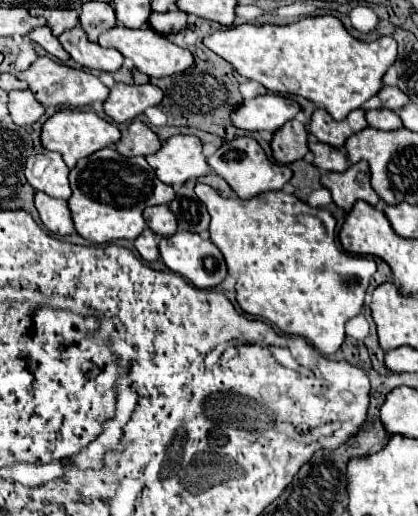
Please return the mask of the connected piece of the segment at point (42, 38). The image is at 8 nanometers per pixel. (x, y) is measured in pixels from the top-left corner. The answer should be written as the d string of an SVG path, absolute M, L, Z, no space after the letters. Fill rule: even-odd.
M45 26L33 28L27 36L29 36L35 44L39 44L41 48L45 48L45 50L47 50L51 56L55 56L57 60L61 60L61 62L67 62L67 60L69 60L69 54L63 52L59 40L49 32L49 28L45 28Z

